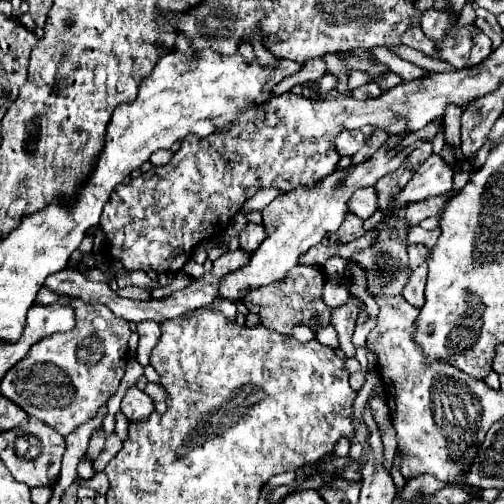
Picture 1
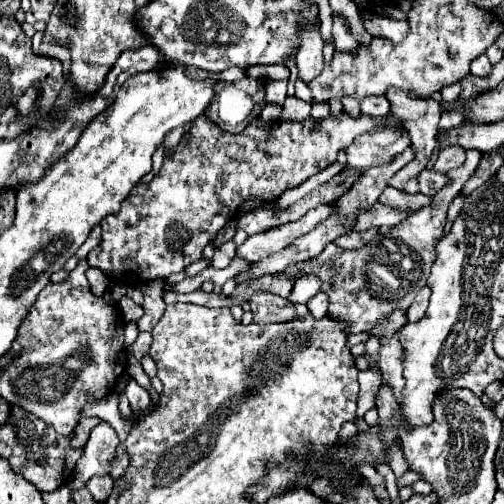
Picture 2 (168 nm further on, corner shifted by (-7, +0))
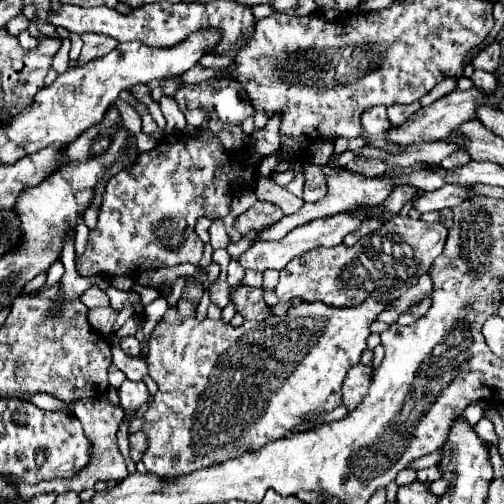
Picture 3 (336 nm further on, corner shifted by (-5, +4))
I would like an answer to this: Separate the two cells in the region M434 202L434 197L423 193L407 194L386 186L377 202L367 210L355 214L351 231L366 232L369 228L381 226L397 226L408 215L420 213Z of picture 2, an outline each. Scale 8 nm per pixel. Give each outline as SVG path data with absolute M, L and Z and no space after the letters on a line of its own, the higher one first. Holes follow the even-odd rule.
M386 186L379 196L378 202L386 204L395 210L404 211L408 215L420 213L434 202L434 197L423 193L407 194Z
M377 201L372 203L372 206L368 207L367 210L361 210L358 214L355 214L355 221L352 223L351 231L362 233L373 227L378 229L381 226L397 226L406 218L408 218L408 213L395 210L395 208Z

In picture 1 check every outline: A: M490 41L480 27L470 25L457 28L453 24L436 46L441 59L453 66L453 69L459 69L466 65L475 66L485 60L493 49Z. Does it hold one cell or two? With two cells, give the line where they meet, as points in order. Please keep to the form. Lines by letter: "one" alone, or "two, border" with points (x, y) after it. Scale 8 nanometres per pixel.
A: two, border (474, 27), (471, 46), (468, 64)

